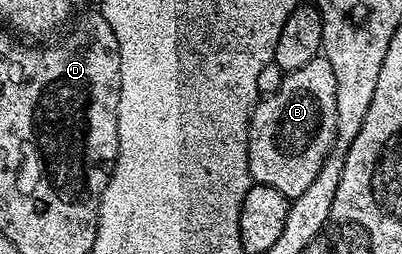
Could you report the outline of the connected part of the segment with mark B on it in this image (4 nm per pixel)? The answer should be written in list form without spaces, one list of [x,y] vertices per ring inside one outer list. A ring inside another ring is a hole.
[[[318,57],[314,61],[306,61],[306,65],[302,65],[302,69],[294,69],[293,71],[287,72],[284,80],[278,85],[278,89],[265,94],[263,98],[253,106],[252,115],[248,118],[248,168],[252,174],[252,181],[253,183],[270,185],[270,189],[278,189],[278,193],[282,193],[289,201],[302,197],[302,193],[306,193],[306,189],[310,189],[310,184],[314,181],[314,177],[318,177],[318,169],[322,169],[322,165],[326,161],[326,157],[329,151],[332,150],[332,145],[335,142],[336,86],[334,85],[334,69],[330,69],[330,61],[328,59]]]

